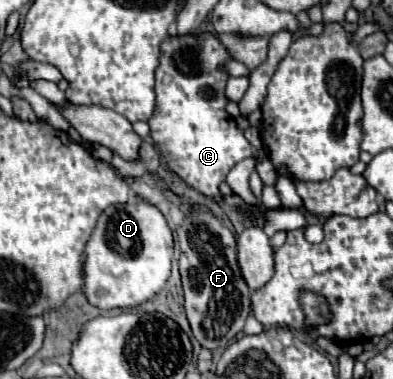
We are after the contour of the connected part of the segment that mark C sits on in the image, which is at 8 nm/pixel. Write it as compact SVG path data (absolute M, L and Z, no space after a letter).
M211 32L169 36L163 40L159 66L155 70L157 106L149 120L151 138L167 168L215 202L221 202L223 198L219 184L227 178L231 168L255 152L237 128L233 116L229 124L229 114L225 110L229 102L225 96L229 74L219 68L223 68L229 58L227 48Z

